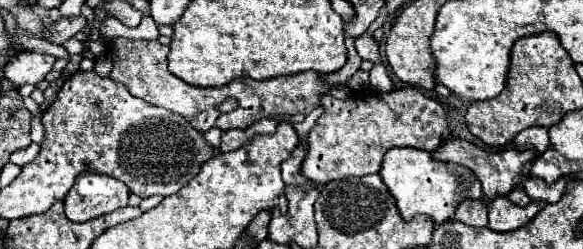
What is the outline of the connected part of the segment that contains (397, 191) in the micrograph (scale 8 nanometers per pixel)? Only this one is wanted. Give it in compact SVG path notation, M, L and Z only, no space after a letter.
M392 148L386 152L380 178L386 184L388 192L394 196L400 216L408 222L416 214L426 214L434 224L442 224L450 220L462 200L482 198L480 180L472 174L472 170L460 164L438 162L430 152L414 150L414 148Z

